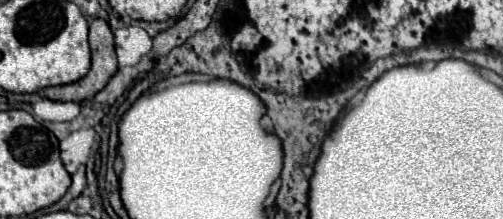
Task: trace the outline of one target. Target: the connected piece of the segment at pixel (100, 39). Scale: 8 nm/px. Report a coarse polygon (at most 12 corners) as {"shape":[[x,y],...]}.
{"shape":[[106,20],[90,22],[90,72],[44,96],[84,102],[118,70],[114,34]]}

